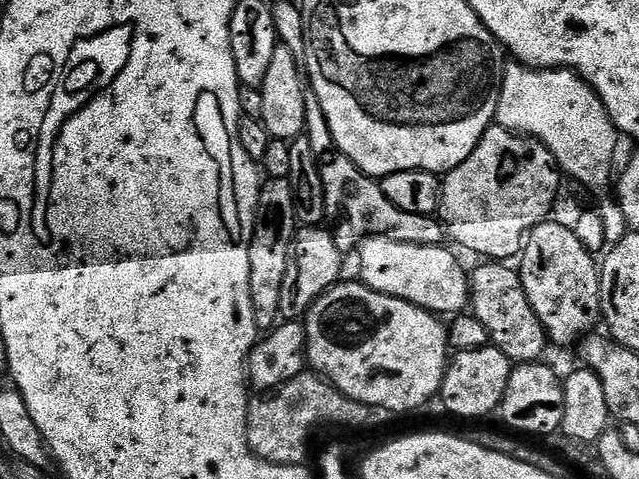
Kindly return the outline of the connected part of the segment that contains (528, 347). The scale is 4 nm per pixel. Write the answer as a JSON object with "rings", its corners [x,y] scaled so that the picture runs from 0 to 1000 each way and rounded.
{"rings":[[[770,541],[734,570],[734,618],[739,660],[762,683],[770,727],[787,733],[798,758],[833,762],[845,756],[856,722],[856,697],[844,658],[831,641],[818,608],[814,568],[801,551]]]}

